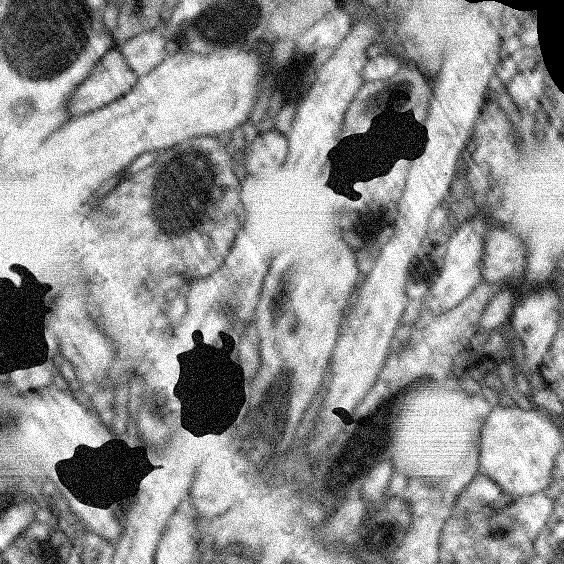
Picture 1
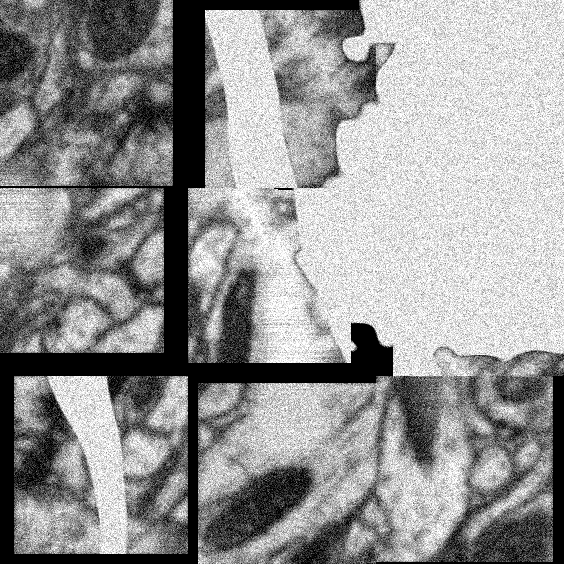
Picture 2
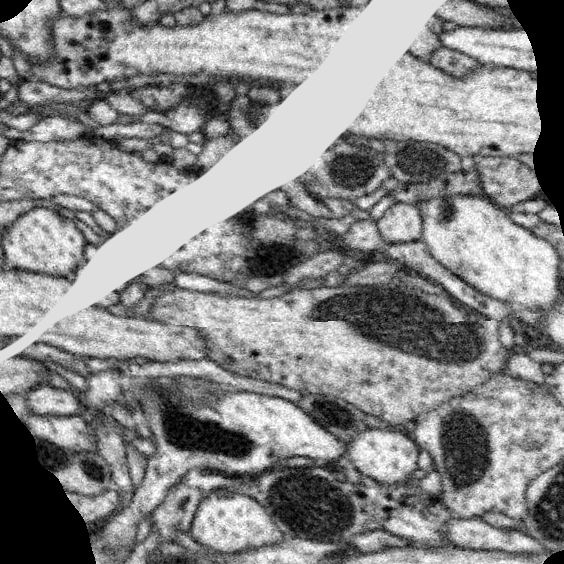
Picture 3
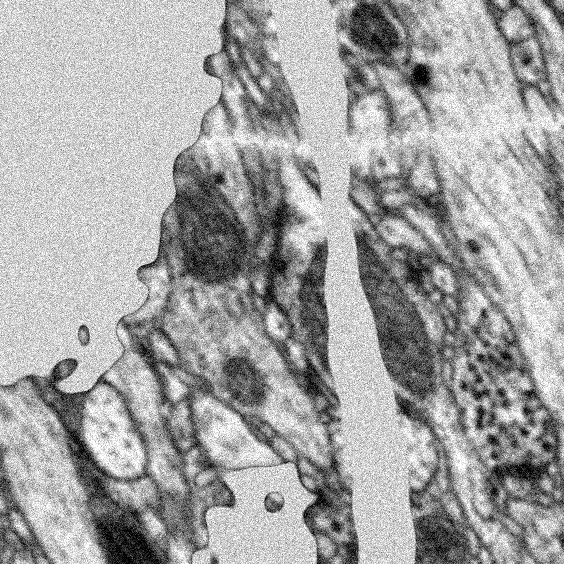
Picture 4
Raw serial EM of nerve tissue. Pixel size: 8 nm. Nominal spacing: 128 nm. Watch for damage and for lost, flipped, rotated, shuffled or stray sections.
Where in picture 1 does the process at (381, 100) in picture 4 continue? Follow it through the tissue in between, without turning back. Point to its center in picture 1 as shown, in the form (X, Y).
(266, 157)

